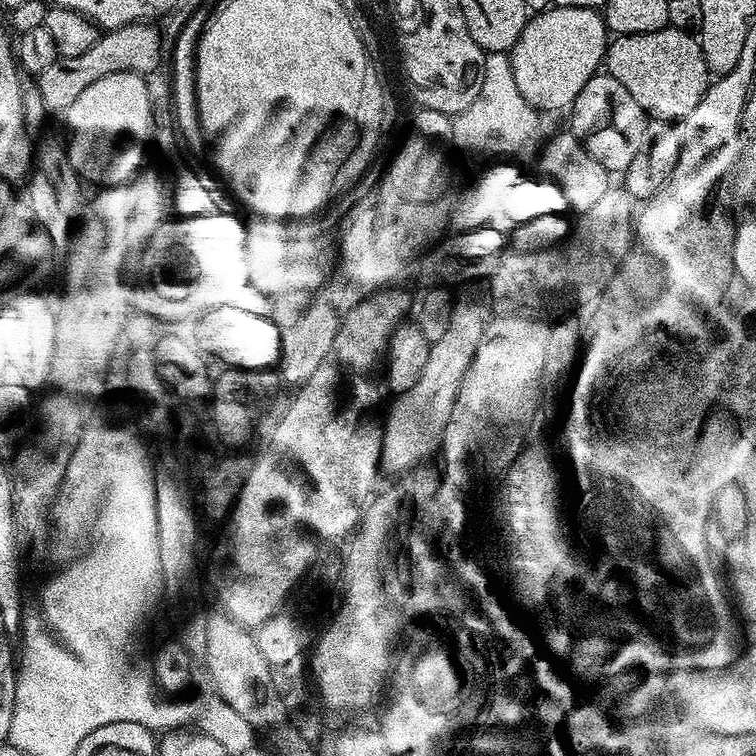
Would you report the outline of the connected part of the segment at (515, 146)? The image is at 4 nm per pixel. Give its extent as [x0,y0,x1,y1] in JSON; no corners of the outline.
[450,52,541,158]

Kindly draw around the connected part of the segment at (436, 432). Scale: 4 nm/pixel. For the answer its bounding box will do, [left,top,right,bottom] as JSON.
[380,282,490,478]

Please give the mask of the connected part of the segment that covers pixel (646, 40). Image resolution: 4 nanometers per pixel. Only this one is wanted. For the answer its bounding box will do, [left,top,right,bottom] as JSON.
[606,28,710,122]

